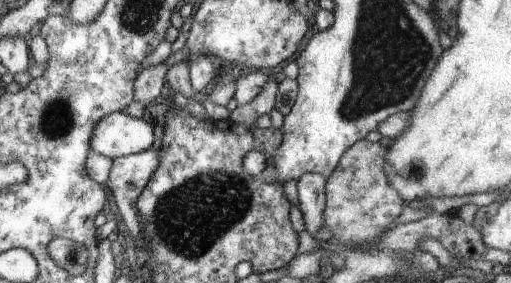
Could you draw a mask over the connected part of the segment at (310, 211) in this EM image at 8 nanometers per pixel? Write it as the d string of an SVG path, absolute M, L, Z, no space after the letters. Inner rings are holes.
M304 173L297 181L298 207L305 229L314 239L315 234L324 227L326 179L320 173Z

